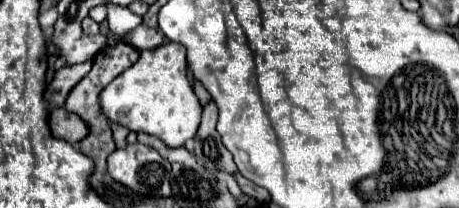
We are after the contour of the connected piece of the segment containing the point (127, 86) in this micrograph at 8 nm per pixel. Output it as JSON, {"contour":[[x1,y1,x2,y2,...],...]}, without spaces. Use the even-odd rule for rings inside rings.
{"contour":[[165,43,153,51,143,51,139,61,129,67,129,71,121,73,117,79,113,79,99,95,101,113,107,117,109,123,117,123,127,127,135,133,147,133,157,139,161,139,169,147,183,147,187,139,193,139,201,121,201,103,197,95,193,93,193,87,187,79,187,59,185,59,185,47,177,43]]}

